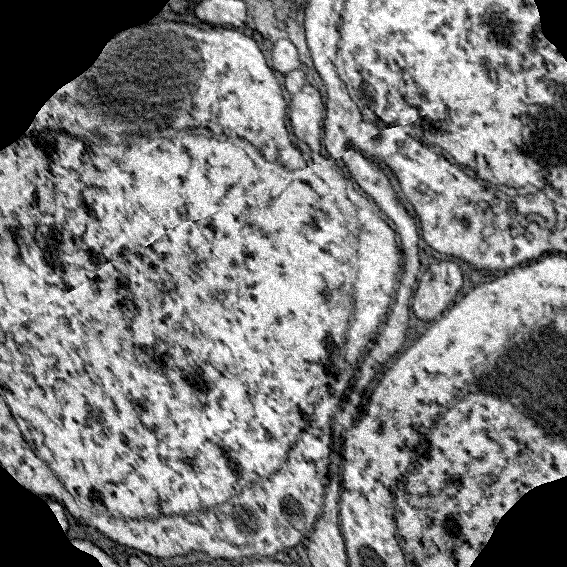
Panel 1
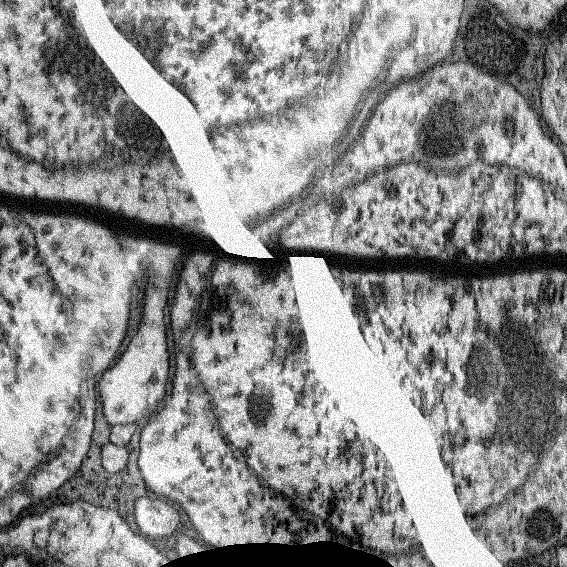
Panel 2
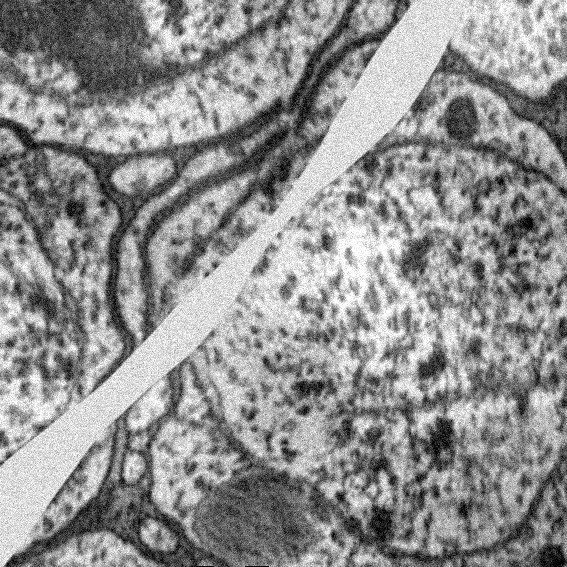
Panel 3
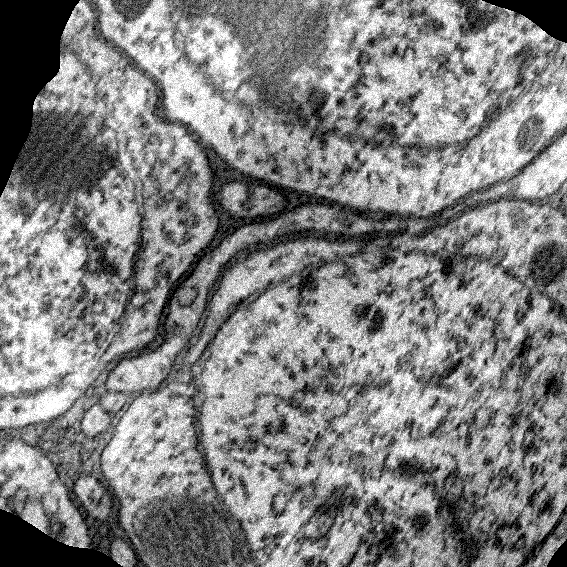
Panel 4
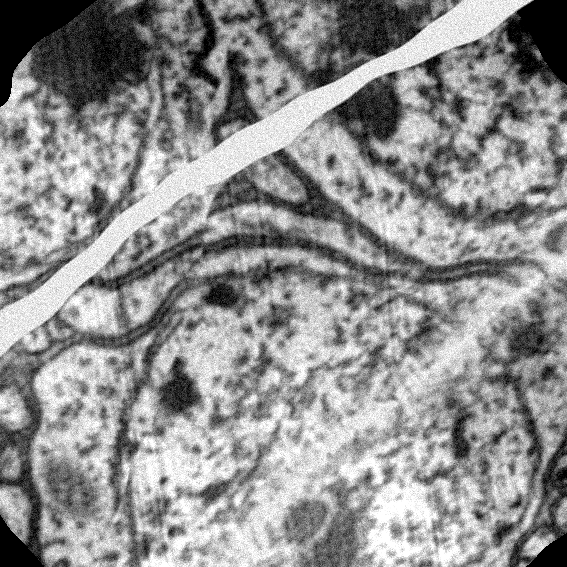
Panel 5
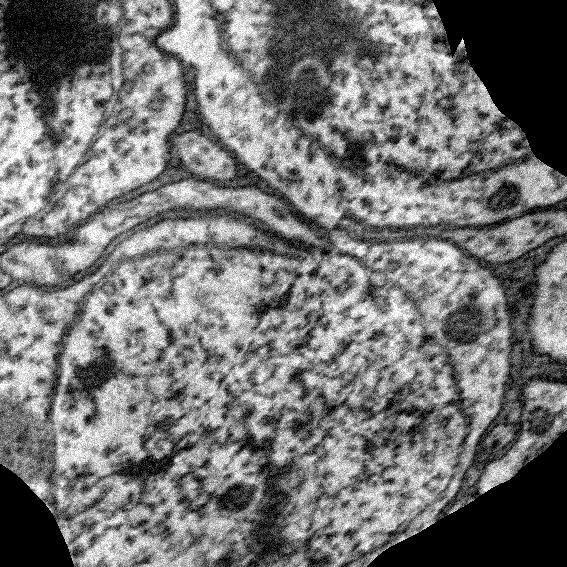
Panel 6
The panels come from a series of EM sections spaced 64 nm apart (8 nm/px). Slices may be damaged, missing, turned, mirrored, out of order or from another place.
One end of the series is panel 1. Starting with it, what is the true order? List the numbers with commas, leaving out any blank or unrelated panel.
1, 3, 4, 6, 5, 2

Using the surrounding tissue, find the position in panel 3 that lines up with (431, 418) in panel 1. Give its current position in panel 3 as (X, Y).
(210, 62)

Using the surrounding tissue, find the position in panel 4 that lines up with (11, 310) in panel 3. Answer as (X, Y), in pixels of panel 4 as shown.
(75, 257)

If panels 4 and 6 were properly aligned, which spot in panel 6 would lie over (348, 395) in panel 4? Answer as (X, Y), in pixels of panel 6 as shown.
(211, 376)

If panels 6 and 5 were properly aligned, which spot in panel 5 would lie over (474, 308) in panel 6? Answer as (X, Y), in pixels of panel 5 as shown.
(538, 324)

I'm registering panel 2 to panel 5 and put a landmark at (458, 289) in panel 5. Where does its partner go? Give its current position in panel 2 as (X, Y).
(377, 132)

